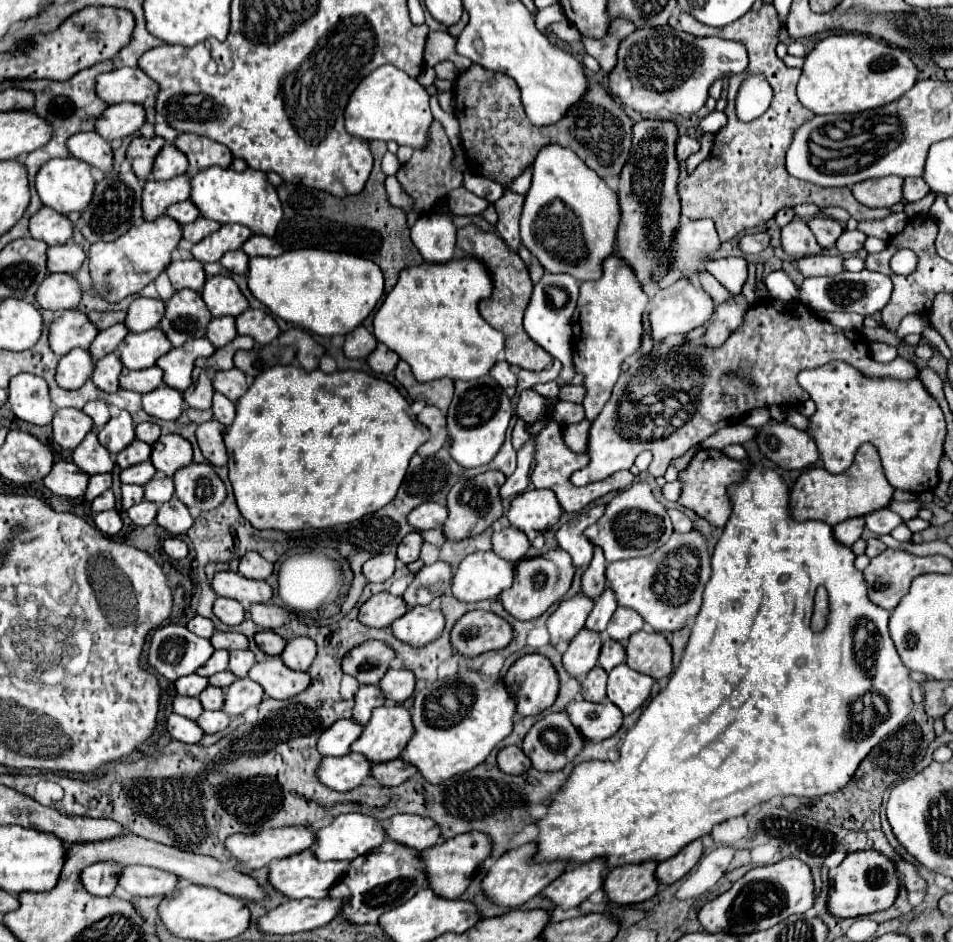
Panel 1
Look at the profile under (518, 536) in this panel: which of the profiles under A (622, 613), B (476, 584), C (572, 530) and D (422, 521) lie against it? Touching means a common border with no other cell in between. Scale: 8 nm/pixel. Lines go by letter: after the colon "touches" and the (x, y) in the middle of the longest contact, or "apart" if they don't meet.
A: apart
B: touches (502, 557)
C: apart
D: apart

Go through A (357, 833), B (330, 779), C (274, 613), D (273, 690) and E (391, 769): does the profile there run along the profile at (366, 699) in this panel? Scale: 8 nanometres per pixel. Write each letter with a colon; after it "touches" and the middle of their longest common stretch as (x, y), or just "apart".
A: apart
B: apart
C: apart
D: apart
E: apart

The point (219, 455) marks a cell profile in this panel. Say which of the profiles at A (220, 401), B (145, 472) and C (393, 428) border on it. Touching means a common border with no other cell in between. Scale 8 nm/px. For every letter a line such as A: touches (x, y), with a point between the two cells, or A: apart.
A: touches (219, 422)
B: apart
C: touches (225, 447)

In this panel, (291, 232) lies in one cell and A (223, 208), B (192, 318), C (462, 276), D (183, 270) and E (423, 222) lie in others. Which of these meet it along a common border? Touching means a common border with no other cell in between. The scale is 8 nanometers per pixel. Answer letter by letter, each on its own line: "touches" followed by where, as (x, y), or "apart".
A: touches (282, 210)
B: apart
C: touches (398, 277)
D: apart
E: touches (414, 245)

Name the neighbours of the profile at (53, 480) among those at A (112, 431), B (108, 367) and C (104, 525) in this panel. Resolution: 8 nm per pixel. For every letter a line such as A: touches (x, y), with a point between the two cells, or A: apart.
A: apart
B: apart
C: apart

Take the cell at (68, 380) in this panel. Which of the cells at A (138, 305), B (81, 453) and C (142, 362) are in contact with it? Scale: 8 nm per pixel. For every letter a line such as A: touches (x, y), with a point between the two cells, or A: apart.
A: apart
B: apart
C: apart

